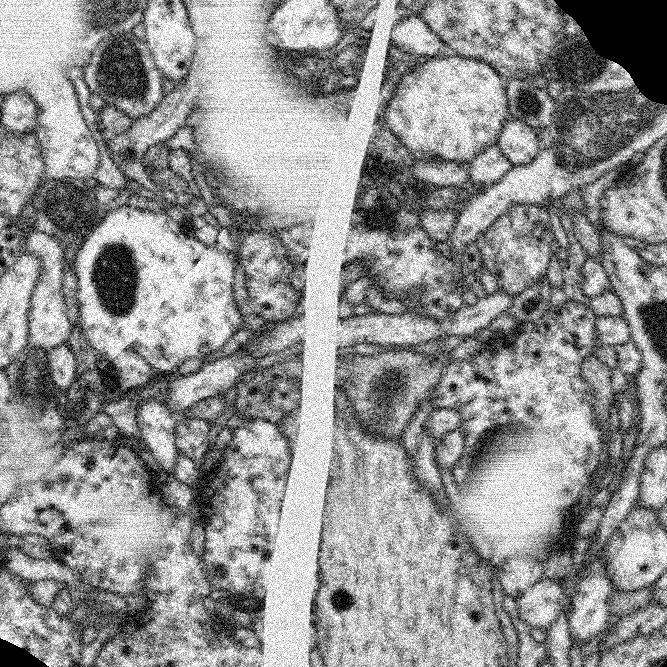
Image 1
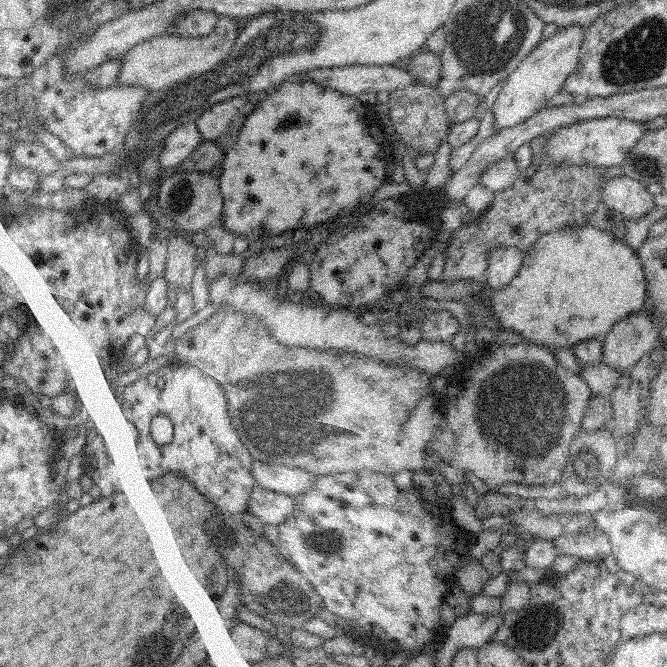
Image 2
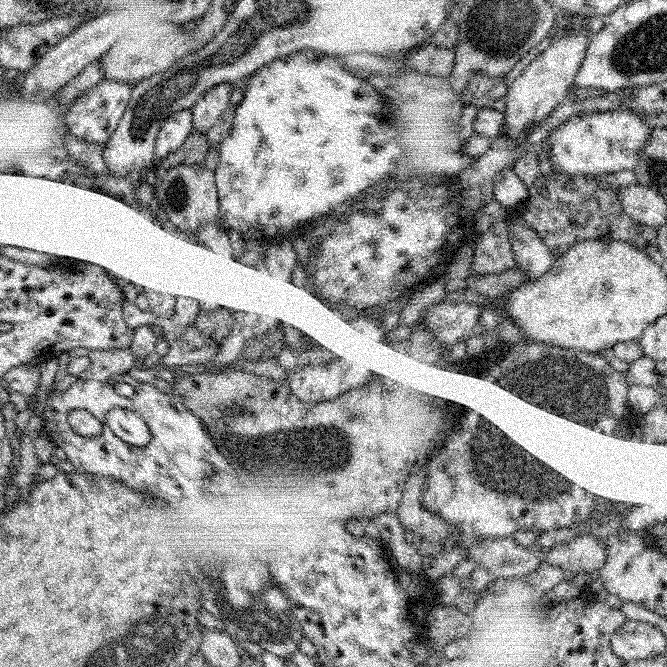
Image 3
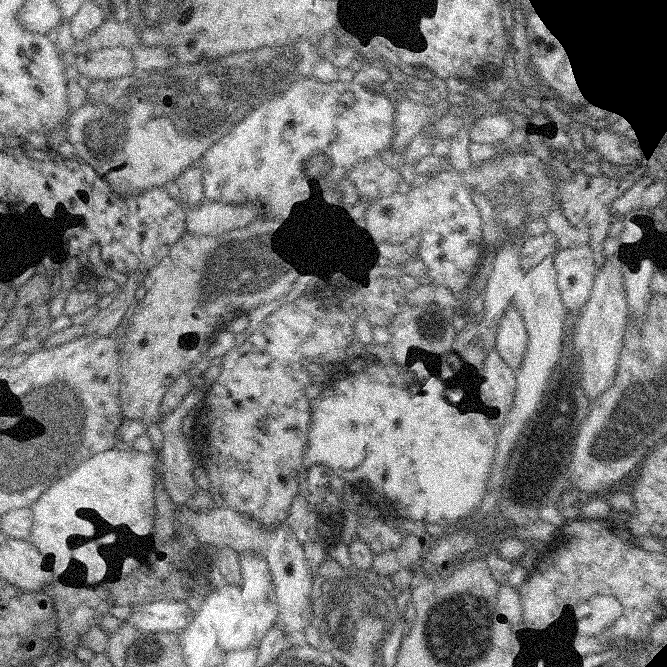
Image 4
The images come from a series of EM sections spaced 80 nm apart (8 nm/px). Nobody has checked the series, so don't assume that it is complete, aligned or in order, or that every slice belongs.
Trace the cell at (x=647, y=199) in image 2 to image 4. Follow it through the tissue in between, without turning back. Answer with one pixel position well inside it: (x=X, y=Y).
(x=167, y=616)

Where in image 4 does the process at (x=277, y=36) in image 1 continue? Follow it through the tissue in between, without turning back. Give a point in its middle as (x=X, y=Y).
(x=247, y=606)

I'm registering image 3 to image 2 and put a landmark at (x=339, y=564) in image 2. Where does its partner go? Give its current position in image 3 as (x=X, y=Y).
(x=314, y=599)

